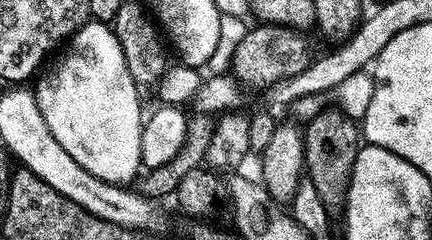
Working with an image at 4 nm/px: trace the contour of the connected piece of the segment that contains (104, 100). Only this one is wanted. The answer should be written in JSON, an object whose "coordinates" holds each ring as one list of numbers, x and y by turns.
{"coordinates":[[86,22,68,41,64,52,57,69,50,76,42,75,41,85,35,88,39,110,51,134,88,174,105,183,132,185,143,172,142,93,131,78,116,31,107,24]]}

